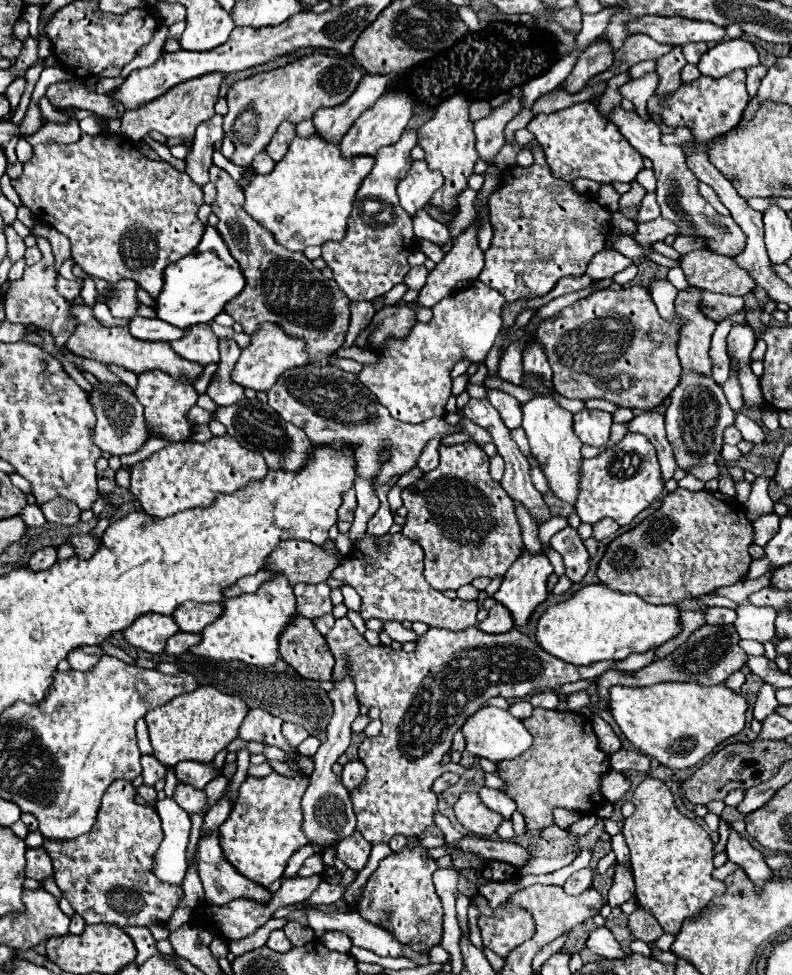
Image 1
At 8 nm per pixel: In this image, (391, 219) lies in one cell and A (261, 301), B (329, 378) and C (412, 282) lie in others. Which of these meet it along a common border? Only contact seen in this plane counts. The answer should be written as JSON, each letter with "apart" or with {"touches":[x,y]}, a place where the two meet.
{"A":{"touches":[342,290]},"B":"apart","C":{"touches":[405,274]}}

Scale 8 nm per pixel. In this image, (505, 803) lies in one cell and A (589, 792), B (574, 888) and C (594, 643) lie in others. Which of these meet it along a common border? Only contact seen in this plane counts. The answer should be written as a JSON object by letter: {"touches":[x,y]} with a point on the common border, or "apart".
{"A":{"touches":[511,798]},"B":"apart","C":"apart"}

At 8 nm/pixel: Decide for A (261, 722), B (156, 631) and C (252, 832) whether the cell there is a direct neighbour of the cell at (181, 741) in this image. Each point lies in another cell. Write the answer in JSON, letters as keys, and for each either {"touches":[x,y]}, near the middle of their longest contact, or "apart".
{"A":{"touches":[242,722]},"B":"apart","C":"apart"}

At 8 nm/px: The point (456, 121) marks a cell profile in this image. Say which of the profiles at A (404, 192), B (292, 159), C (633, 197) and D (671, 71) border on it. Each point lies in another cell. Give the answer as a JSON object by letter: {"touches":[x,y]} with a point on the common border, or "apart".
{"A":{"touches":[441,174]},"B":"apart","C":"apart","D":"apart"}

